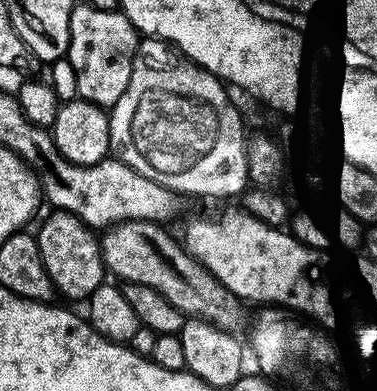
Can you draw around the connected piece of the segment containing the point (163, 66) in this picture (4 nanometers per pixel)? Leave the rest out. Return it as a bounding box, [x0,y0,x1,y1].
[108,38,236,168]

